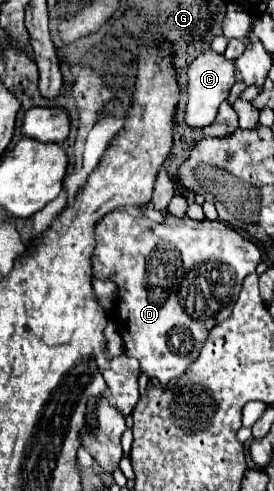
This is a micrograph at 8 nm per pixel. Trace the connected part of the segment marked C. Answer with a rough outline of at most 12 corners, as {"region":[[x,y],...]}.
{"region":[[213,51],[187,69],[189,127],[211,125],[235,83],[235,63]]}

